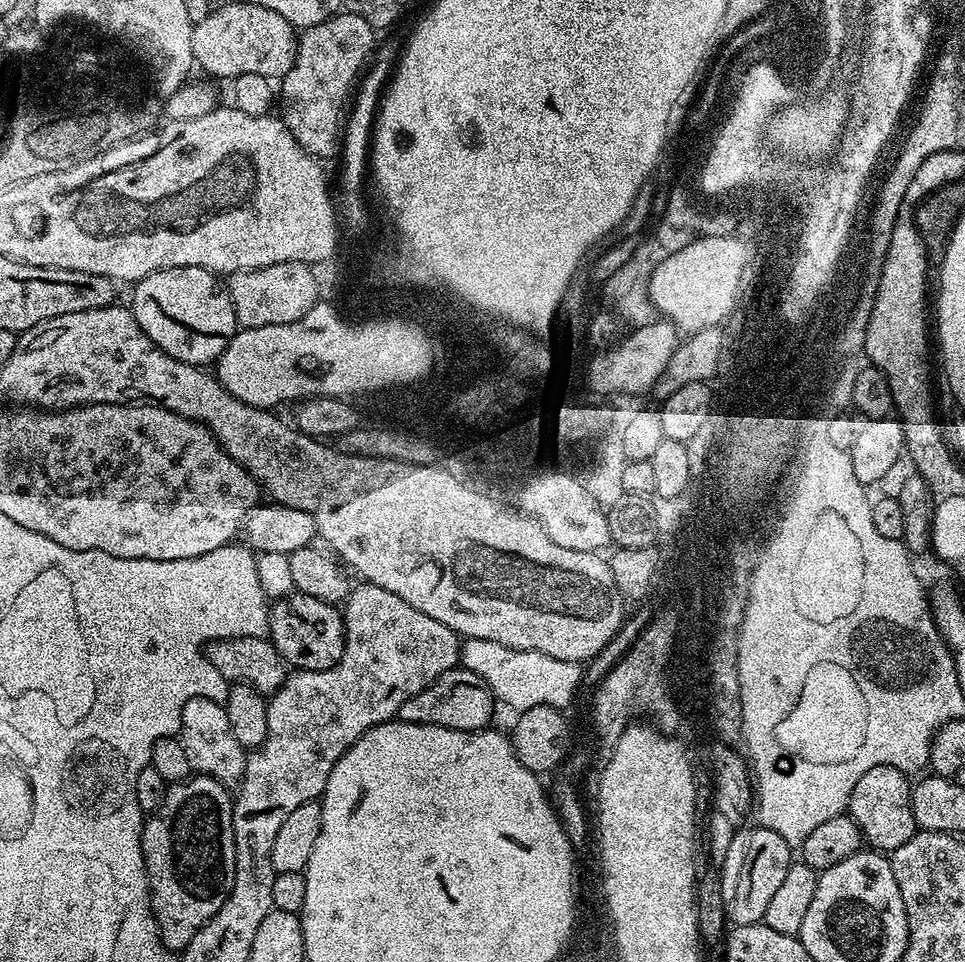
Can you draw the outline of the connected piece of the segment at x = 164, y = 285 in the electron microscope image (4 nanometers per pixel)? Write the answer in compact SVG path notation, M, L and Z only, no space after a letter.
M167 268L158 270L146 278L135 281L130 307L138 326L166 354L173 356L178 362L186 362L197 366L212 366L220 359L229 342L236 337L238 325L234 306L230 302L230 294L215 272L207 272L205 268Z

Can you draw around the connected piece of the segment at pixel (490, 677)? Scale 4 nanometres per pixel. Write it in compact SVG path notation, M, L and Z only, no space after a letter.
M467 638L460 646L460 664L466 670L478 674L492 689L493 697L504 704L516 708L517 713L530 710L534 706L550 706L567 709L567 704L576 696L576 687L582 684L581 665L562 662L541 652L514 650L486 638Z

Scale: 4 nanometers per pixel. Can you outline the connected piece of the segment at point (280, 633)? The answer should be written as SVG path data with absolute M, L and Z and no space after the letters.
M293 591L287 598L275 601L268 610L267 635L270 637L272 645L284 659L285 665L302 672L321 672L338 663L344 649L345 631L346 620L337 605L327 604L318 598L310 598L301 592Z

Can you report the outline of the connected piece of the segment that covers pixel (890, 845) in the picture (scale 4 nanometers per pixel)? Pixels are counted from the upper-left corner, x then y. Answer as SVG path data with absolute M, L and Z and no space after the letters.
M883 764L873 766L866 770L862 778L858 778L854 790L850 794L847 815L852 817L853 822L858 826L861 837L868 840L873 849L884 854L891 854L898 850L898 846L903 846L914 838L917 832L916 819L912 809L912 789L913 785L908 784L909 777L898 771L894 766Z

